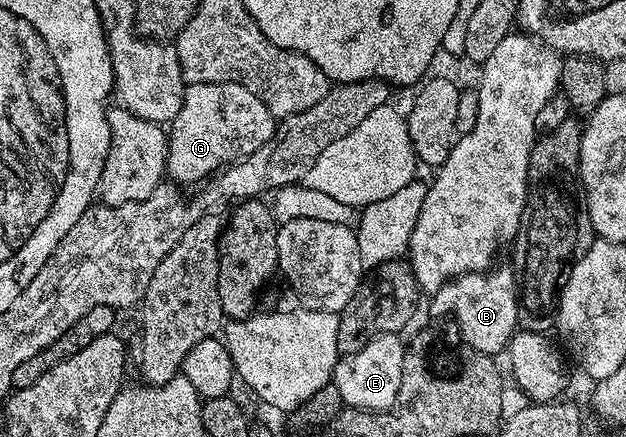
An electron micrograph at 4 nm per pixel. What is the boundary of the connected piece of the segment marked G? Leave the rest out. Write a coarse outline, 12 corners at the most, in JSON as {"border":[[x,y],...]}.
{"border":[[237,81],[188,85],[167,176],[207,182],[276,136]]}

